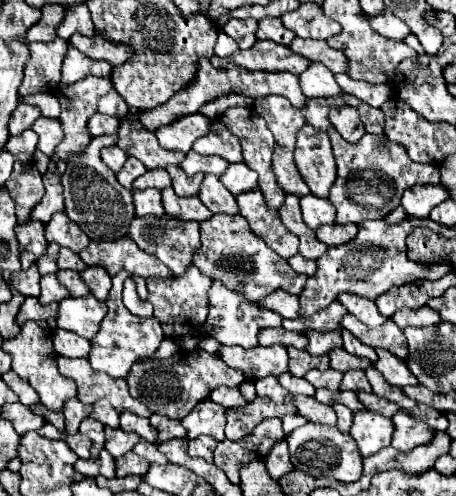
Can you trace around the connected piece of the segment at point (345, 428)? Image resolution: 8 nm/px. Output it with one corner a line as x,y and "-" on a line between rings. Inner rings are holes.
334,404
334,410
336,410
336,416
338,416
338,430
340,432
350,432
350,426
352,426
352,410
342,406
342,404

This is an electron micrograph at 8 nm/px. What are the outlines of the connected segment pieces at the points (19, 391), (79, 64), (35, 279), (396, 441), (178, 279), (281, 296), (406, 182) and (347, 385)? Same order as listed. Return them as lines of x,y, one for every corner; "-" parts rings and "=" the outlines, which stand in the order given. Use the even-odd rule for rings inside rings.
12,370
4,372
2,380
16,392
16,396
20,398
20,402
22,402
24,406
32,406
32,404
38,402
36,390
28,384
28,380
24,380
22,376
16,376
16,372
12,372
=
68,46
68,54
62,64
62,84
74,84
76,80
82,80
86,76
100,76
110,78
112,66
102,60
88,60
82,52
76,52
76,48
=
32,264
28,270
14,272
10,284
24,296
40,296
40,274
36,264
=
398,410
394,414
394,436
392,436
392,446
402,450
402,452
410,452
412,448
420,446
420,444
428,444
432,442
434,430
428,428
428,424
414,420
412,416
408,416
408,412
=
196,266
188,268
184,276
172,276
172,280
146,280
148,286
148,302
154,306
154,318
164,328
166,338
178,340
184,334
198,336
202,330
202,322
208,316
208,298
206,292
212,286
212,280
204,276
=
276,290
274,294
266,296
260,304
276,310
284,318
296,318
296,316
300,316
300,312
298,312
300,310
298,296
292,296
288,292
284,292
284,290
=
336,130
328,132
328,136
338,164
338,178
330,190
330,202
336,208
338,224
360,224
364,220
384,218
400,204
400,196
406,188
440,182
436,166
412,162
406,150
400,144
388,142
386,136
376,138
374,134
364,134
356,144
346,142
=
348,370
342,378
342,384
340,384
340,390
352,390
352,392
372,392
368,380
366,380
366,374
364,370

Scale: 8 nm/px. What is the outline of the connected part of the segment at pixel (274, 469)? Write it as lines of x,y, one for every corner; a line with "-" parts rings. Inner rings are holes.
286,436
284,440
280,440
280,444
276,444
276,448
272,448
272,452
264,458
264,464
268,468
268,476
272,476
274,480
280,480
284,474
292,472
292,462
288,456
288,442

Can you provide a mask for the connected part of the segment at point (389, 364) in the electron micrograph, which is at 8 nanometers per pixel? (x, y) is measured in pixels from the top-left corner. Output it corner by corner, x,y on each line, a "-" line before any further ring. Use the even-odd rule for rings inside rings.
376,350
376,354
378,354
378,362
376,362
374,366
380,370
380,374
382,374
390,384
400,386
400,388
402,388
402,386
416,386
416,384
418,384
416,376
412,376
412,372
408,370
408,366
406,366
404,360
396,358
396,356
390,354
388,350

